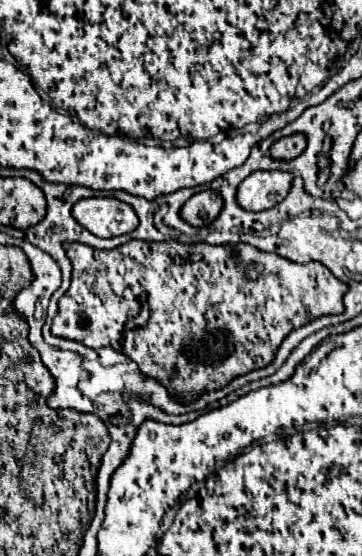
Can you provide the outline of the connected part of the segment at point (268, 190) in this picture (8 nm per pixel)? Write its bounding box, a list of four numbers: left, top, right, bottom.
[237,170,295,212]

